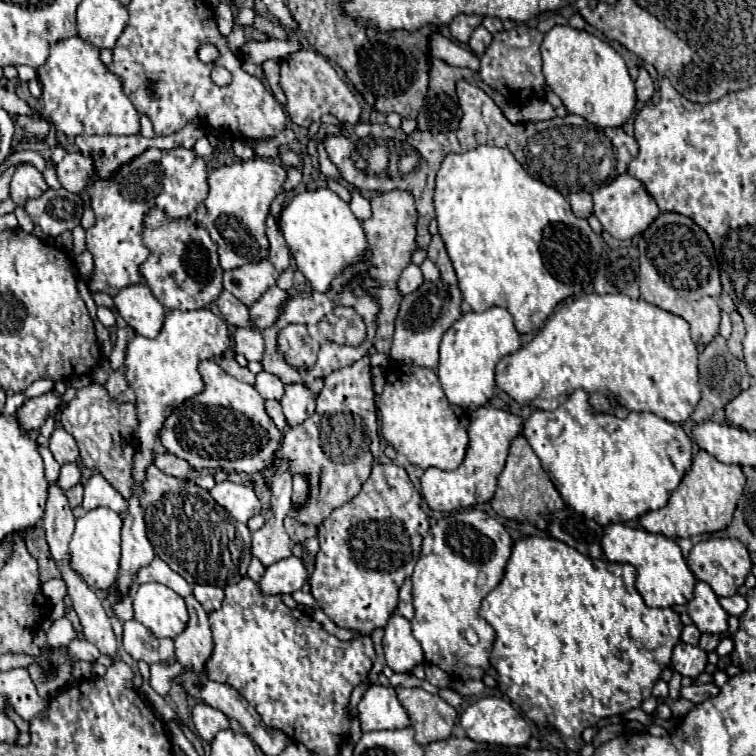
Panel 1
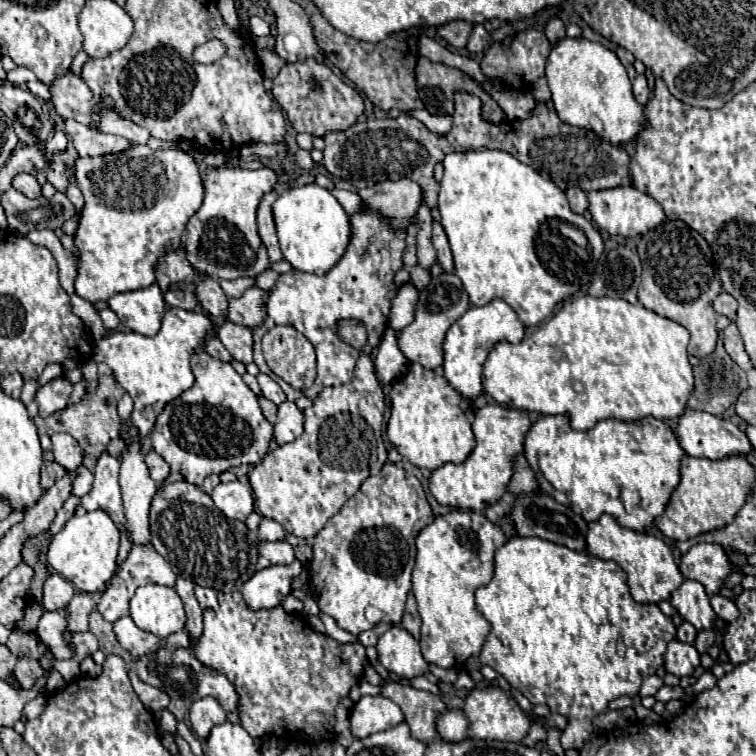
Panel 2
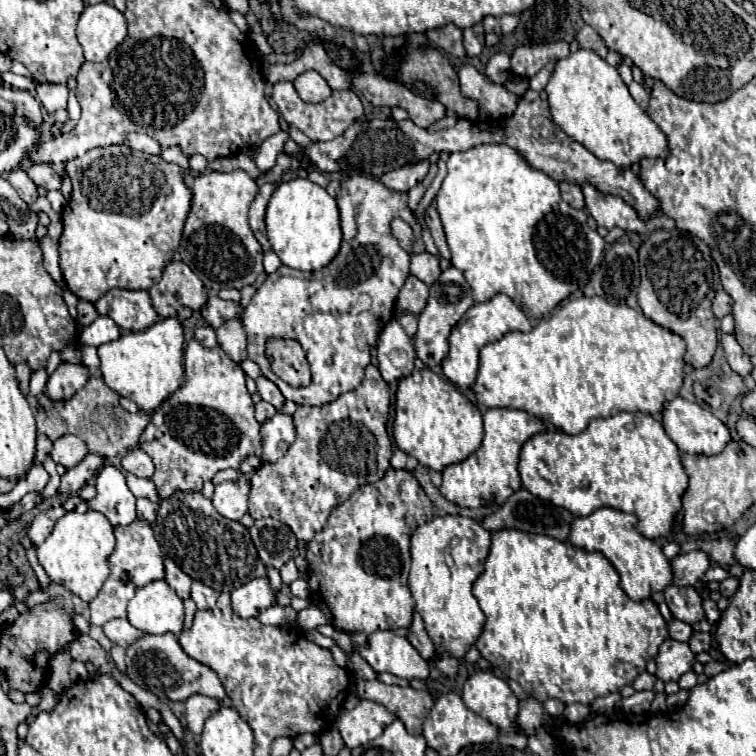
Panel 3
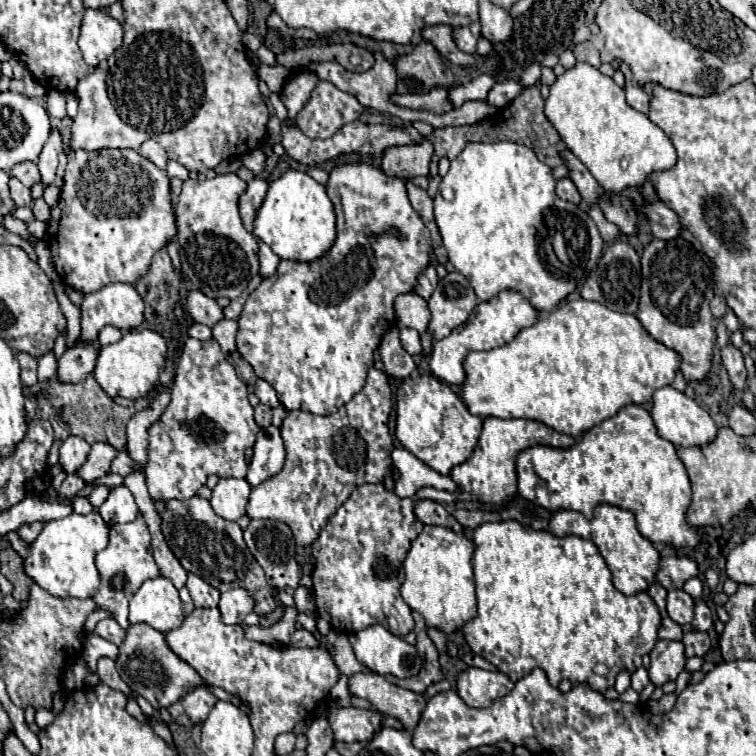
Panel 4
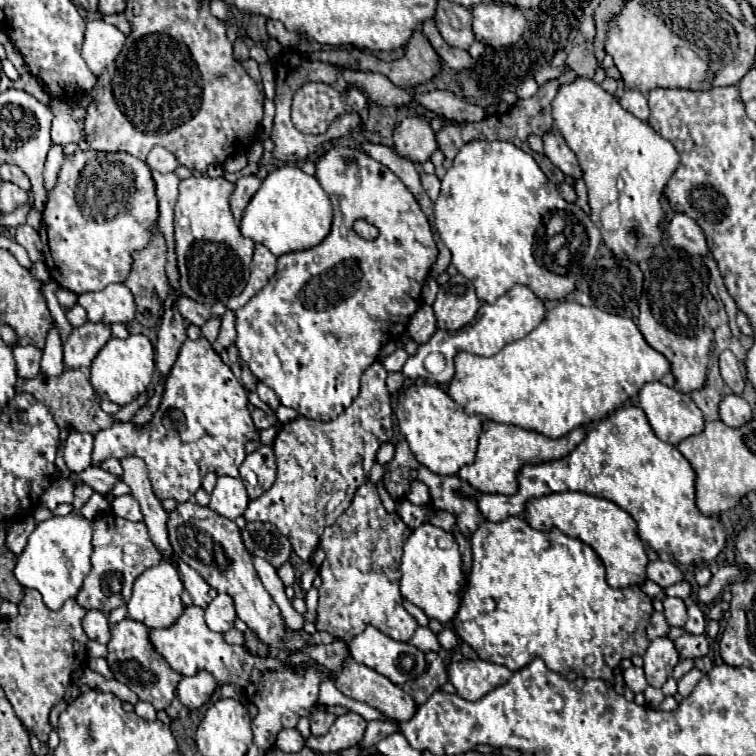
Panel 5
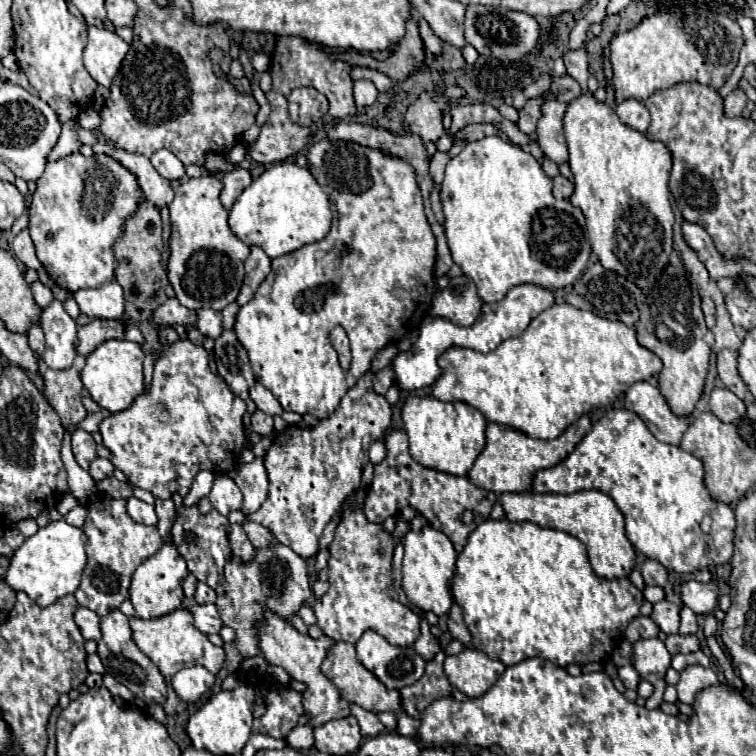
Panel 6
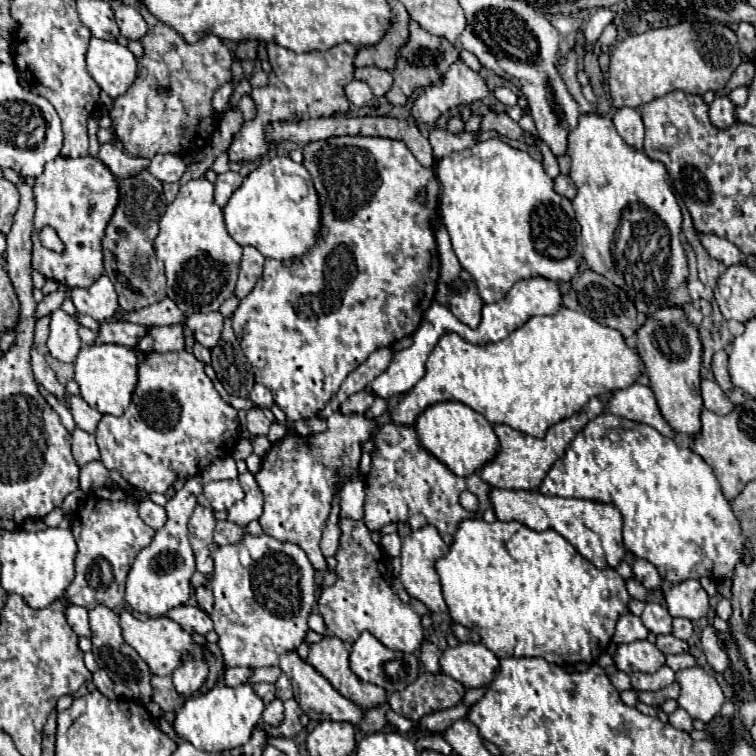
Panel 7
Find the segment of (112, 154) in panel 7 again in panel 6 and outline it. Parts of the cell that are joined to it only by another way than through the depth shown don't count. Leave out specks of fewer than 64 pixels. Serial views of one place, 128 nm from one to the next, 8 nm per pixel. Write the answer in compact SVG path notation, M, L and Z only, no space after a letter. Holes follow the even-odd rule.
M102 138L92 146L92 150L94 150L94 154L108 154L108 156L116 158L122 166L126 166L130 172L134 172L136 178L138 178L138 184L140 184L140 188L144 192L144 198L150 204L154 204L156 208L162 210L164 206L168 206L174 200L174 190L172 190L170 180L164 180L154 170L154 166L150 164L150 160L146 156L128 154L124 150L112 148Z

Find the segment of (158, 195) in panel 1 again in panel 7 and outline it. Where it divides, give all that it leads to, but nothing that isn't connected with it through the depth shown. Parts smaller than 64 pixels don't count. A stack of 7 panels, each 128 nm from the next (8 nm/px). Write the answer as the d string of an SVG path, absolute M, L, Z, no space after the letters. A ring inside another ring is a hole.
M92 156L80 158L64 158L44 166L44 172L36 178L34 184L34 230L32 230L32 268L38 270L44 278L52 278L58 284L70 288L88 288L104 274L104 254L102 254L102 238L120 200L116 176L110 168ZM44 226L52 226L62 244L64 252L48 250L40 244L40 230Z

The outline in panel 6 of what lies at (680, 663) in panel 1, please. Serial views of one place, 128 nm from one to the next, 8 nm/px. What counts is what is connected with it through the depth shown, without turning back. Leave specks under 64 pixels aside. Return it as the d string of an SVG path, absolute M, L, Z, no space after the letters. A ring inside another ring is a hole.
M660 638L638 640L634 644L634 668L640 672L644 680L654 686L654 692L645 702L649 710L658 709L663 701L664 688L666 688L666 670L670 668L670 652L666 650Z

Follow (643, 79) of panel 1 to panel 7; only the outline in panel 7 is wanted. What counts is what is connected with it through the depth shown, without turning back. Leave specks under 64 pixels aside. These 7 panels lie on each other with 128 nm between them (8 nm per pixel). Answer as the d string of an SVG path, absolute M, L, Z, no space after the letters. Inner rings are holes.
M620 108L614 114L614 126L618 134L634 148L642 148L644 142L644 122L638 108Z

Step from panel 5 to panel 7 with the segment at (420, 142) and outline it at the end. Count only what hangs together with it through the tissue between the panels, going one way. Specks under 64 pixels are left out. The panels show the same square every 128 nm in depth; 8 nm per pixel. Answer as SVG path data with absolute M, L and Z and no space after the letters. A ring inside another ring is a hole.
M458 60L444 74L442 88L422 90L422 94L414 100L410 108L410 116L418 124L424 122L432 126L450 108L456 108L460 104L480 102L486 96L488 96L488 88L484 80L474 70L470 70L462 60Z

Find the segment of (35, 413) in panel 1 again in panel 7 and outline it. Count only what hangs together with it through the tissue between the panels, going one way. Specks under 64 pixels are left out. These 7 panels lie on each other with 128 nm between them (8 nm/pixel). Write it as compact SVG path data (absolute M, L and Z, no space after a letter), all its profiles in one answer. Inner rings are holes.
M106 320L98 328L96 344L112 342L112 344L122 344L122 346L134 348L144 334L148 334L146 326L138 326L138 324L132 324L126 320Z

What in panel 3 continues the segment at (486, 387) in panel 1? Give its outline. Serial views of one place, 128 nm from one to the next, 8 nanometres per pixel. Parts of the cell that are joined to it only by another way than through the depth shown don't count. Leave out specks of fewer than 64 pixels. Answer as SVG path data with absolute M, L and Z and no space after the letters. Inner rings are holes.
M496 294L492 300L488 302L480 302L474 304L464 316L462 320L452 328L448 344L450 344L450 352L448 356L442 360L442 370L446 374L446 378L456 384L458 388L472 388L474 380L476 380L476 372L478 372L478 352L484 344L488 342L496 342L500 340L504 334L508 332L530 332L530 320L526 318L526 314L522 312L520 306L516 306L506 294Z

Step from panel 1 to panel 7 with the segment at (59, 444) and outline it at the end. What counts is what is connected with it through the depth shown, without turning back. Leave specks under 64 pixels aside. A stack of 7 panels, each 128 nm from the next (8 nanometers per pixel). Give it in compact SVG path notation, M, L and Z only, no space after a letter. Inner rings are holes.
M76 428L72 434L72 454L74 454L74 460L78 466L84 466L92 460L100 460L100 452L98 452L94 434L88 434L88 432Z

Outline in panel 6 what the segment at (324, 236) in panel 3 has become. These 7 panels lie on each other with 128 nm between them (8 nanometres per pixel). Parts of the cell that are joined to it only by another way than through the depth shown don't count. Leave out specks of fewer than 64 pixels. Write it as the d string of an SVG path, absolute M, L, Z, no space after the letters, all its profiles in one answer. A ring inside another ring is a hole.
M276 162L238 196L228 222L242 242L260 246L270 258L278 258L322 240L330 230L332 210L326 192L310 170L294 162Z

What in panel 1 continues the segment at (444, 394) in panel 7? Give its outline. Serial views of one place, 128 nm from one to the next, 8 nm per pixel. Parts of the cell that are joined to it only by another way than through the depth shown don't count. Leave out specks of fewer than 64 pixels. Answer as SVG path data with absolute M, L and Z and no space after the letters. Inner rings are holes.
M595 292L572 296L558 305L528 346L500 360L496 366L496 384L516 402L540 410L556 410L576 388L584 388L596 410L610 412L608 392L612 392L618 394L624 410L652 412L674 424L682 424L692 416L702 394L698 384L698 348L690 338L684 318L648 304L644 298L632 300L624 294L602 296Z

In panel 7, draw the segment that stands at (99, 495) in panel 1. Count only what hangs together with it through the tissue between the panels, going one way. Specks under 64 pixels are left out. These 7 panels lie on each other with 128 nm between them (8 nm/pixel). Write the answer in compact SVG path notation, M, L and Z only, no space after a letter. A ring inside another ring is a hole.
M138 500L138 512L140 512L140 518L154 530L162 528L166 522L166 510L150 500Z

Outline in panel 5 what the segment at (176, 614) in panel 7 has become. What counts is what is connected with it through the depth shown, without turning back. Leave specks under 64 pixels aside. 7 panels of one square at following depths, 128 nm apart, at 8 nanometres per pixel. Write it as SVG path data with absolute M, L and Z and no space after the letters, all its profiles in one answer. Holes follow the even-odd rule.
M218 594L210 606L206 608L206 624L214 632L228 632L234 628L236 620L236 608L232 604L232 596Z

